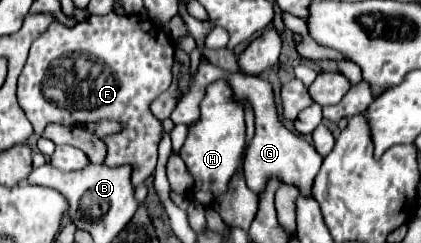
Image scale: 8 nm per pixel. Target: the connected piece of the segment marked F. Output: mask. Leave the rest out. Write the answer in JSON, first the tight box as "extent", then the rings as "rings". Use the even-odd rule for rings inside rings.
{"extent":[17,16,173,186],"rings":[[[91,16],[73,28],[53,22],[47,34],[37,38],[29,50],[17,82],[17,98],[37,136],[43,136],[49,124],[83,126],[99,120],[119,122],[122,131],[103,138],[107,146],[105,164],[111,168],[131,164],[131,184],[137,186],[153,174],[157,164],[163,126],[151,113],[150,106],[163,92],[163,82],[171,82],[173,52],[171,38],[149,18]]]}

